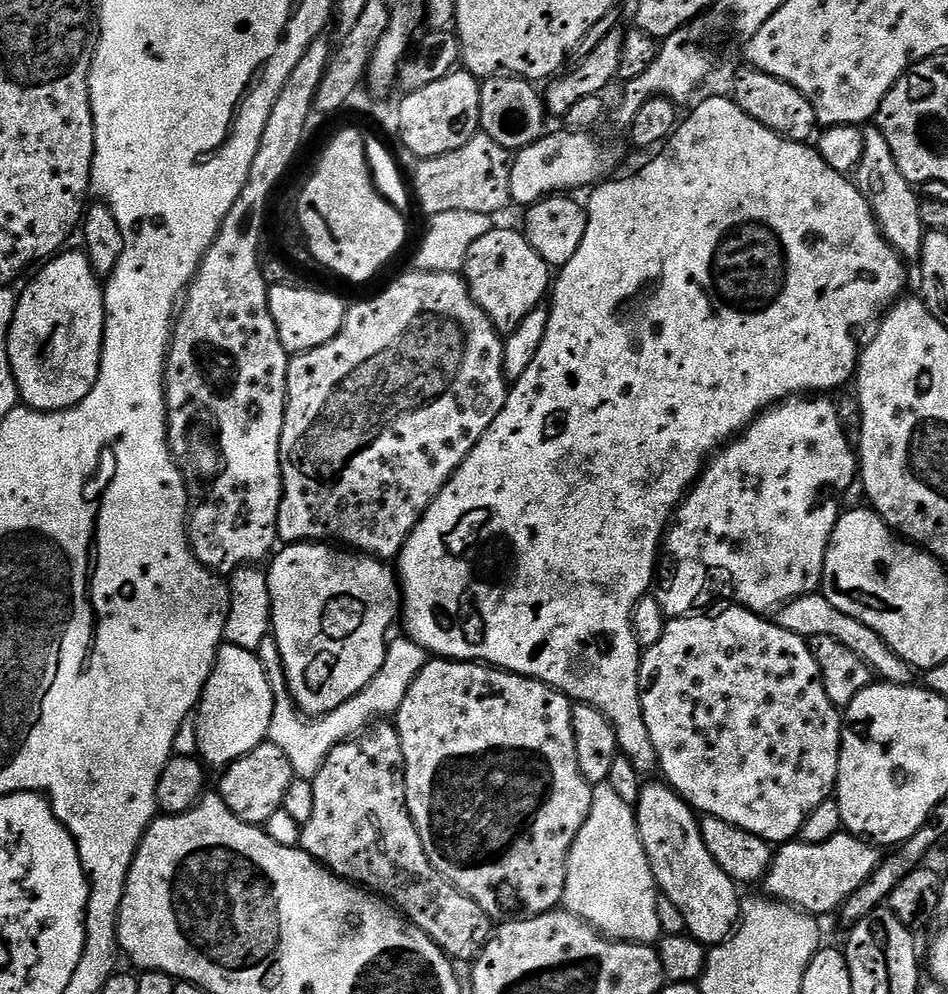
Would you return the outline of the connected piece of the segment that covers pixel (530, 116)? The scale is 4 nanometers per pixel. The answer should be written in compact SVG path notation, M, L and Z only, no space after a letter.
M507 74L487 77L480 86L480 132L513 154L538 142L546 132L546 109L543 95L538 88L536 92L536 88L537 85L531 80Z

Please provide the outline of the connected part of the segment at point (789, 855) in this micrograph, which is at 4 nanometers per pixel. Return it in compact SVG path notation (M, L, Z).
M841 834L830 838L821 844L806 844L803 842L789 842L781 844L775 849L772 864L768 874L762 881L767 895L781 904L791 904L802 912L809 913L817 918L823 918L827 912L835 913L868 879L876 873L880 864L882 852L879 847L873 846L869 841L851 834Z

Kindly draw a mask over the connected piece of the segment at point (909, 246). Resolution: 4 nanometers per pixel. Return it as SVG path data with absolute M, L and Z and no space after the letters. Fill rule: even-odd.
M868 126L863 129L863 133L862 158L854 173L854 183L866 198L886 242L905 261L919 261L926 231L920 217L921 197L917 189L908 183L902 170L898 170L898 162L894 162L894 150L890 150L890 142L886 142L882 130Z

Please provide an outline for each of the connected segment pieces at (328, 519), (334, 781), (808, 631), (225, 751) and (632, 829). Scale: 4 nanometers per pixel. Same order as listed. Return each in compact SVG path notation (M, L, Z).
M410 270L400 276L385 292L373 300L364 300L344 313L342 330L330 342L309 352L293 355L288 361L286 378L286 406L280 439L280 469L282 470L282 498L278 506L276 535L285 545L309 542L335 542L365 556L392 562L399 557L404 543L425 510L448 480L462 466L462 462L478 446L478 438L490 430L490 422L498 418L508 397L509 381L504 378L504 342L484 311L468 295L468 283L463 275Z
M376 722L359 736L339 744L330 750L326 762L311 779L314 790L314 810L310 822L302 825L299 847L309 852L319 864L361 888L383 896L404 919L415 928L421 928L434 943L453 961L471 962L494 931L492 917L486 915L482 906L454 887L426 858L422 838L412 821L406 802L404 785L404 755L395 727L388 722Z
M819 591L791 600L775 612L774 622L782 626L782 630L790 630L790 634L798 634L805 638L834 638L834 642L846 646L850 654L858 654L858 658L862 658L862 662L866 662L870 671L885 684L913 683L914 669L911 664L906 663L881 636L874 634L870 626L858 622L858 618L850 618L850 614L842 614L842 610L838 610L838 606L830 603Z
M227 642L220 645L216 652L214 670L206 682L196 706L194 717L197 726L197 753L205 765L213 764L216 770L223 770L238 758L250 754L250 750L268 740L270 714L274 714L274 690L270 690L270 678L262 670L262 662L255 651L243 649Z
M608 783L595 785L592 789L590 814L578 838L572 843L572 849L568 852L568 873L564 887L563 907L575 916L587 920L597 932L609 940L652 946L657 943L660 932L656 909L657 899L658 885L652 877L652 867L636 829L633 805L622 802L622 798L614 794L614 790Z

